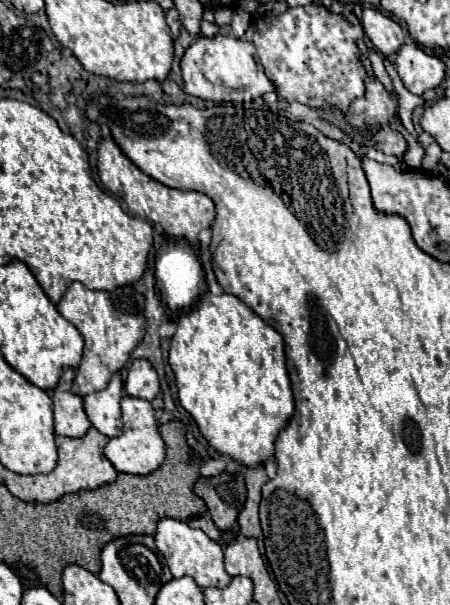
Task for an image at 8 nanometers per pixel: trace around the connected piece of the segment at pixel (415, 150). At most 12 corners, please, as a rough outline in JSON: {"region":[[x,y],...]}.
{"region":[[390,121],[408,143],[403,162],[408,169],[420,170],[425,149],[401,123]]}

